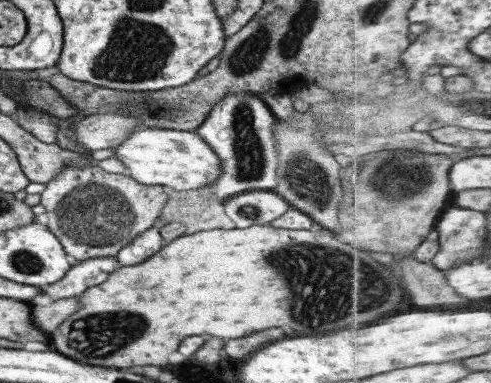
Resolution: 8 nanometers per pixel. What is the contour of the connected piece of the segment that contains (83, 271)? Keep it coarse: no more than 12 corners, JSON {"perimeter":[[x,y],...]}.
{"perimeter":[[114,257],[71,263],[64,277],[27,304],[44,306],[80,295],[118,267]]}

